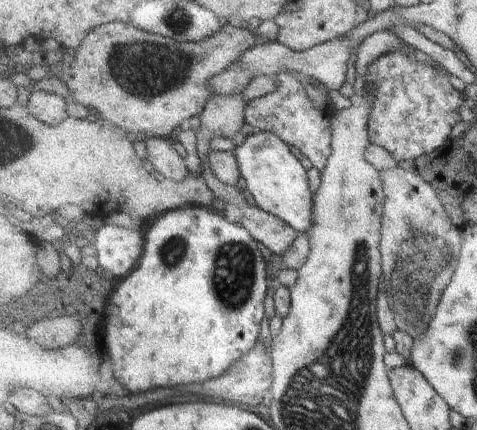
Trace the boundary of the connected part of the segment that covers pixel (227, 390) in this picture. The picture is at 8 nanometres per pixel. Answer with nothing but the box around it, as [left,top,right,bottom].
[185,344,273,406]

